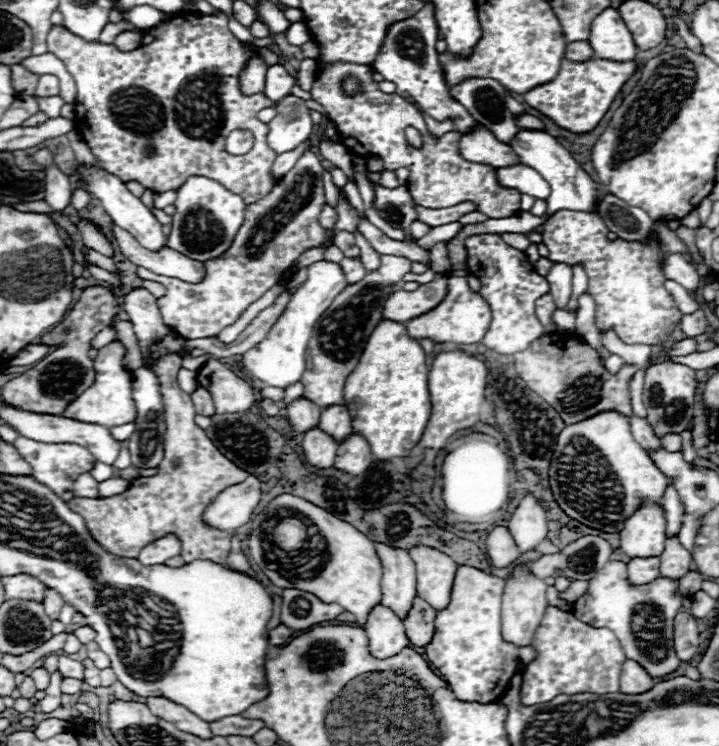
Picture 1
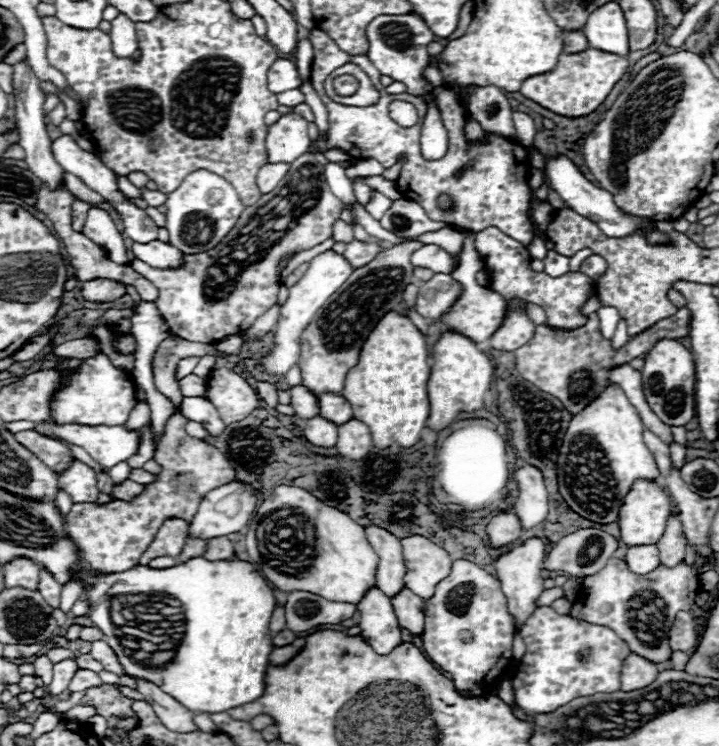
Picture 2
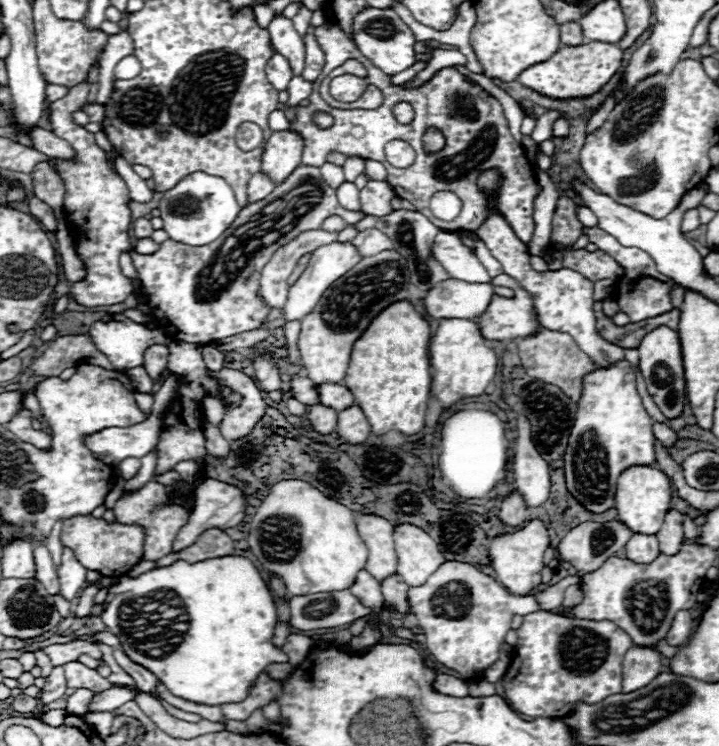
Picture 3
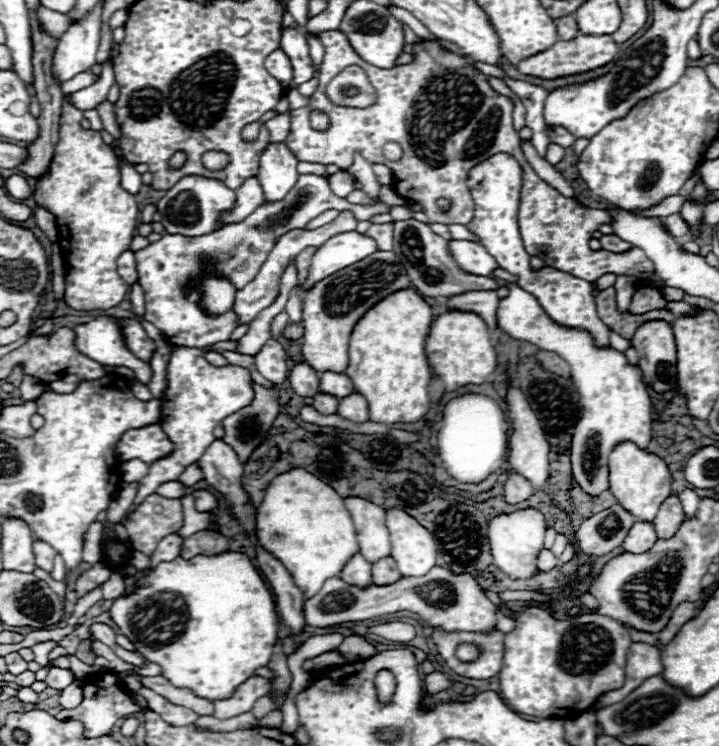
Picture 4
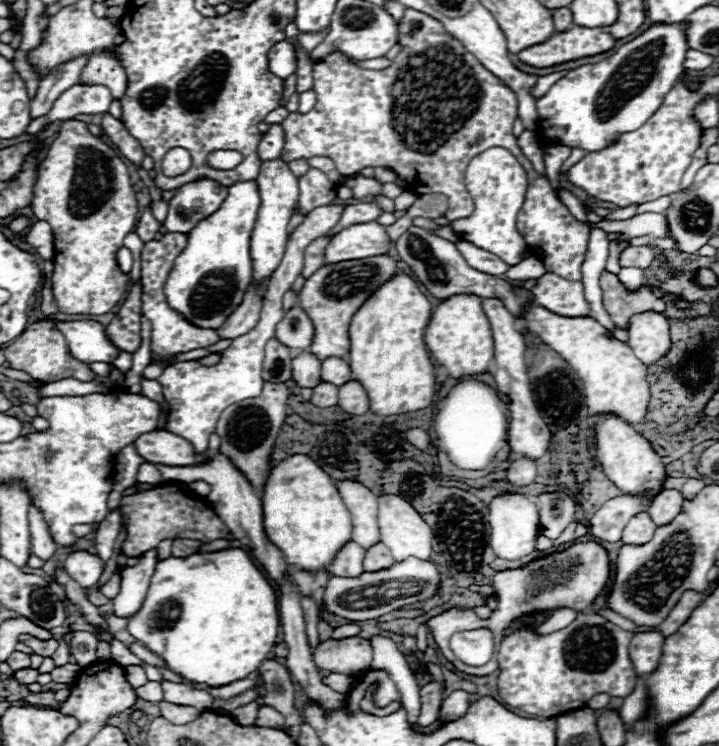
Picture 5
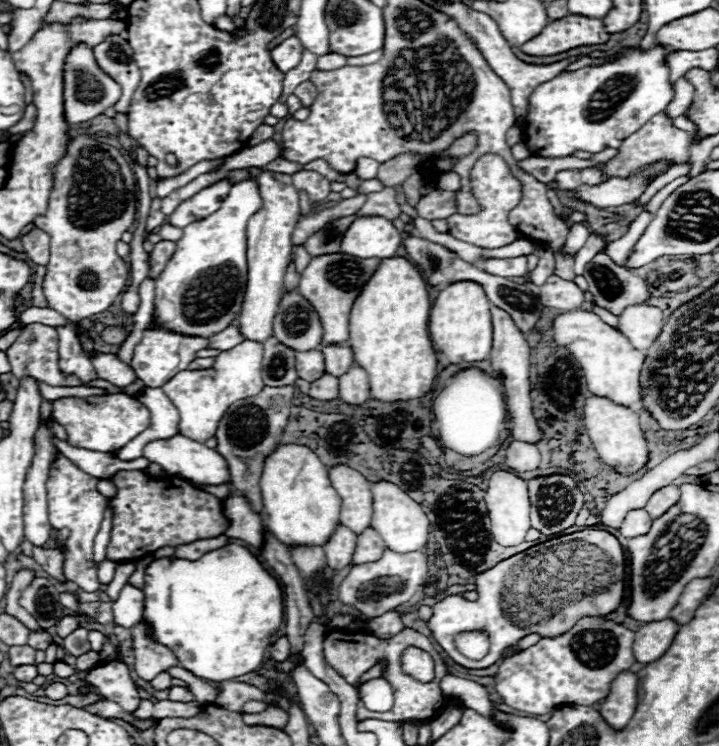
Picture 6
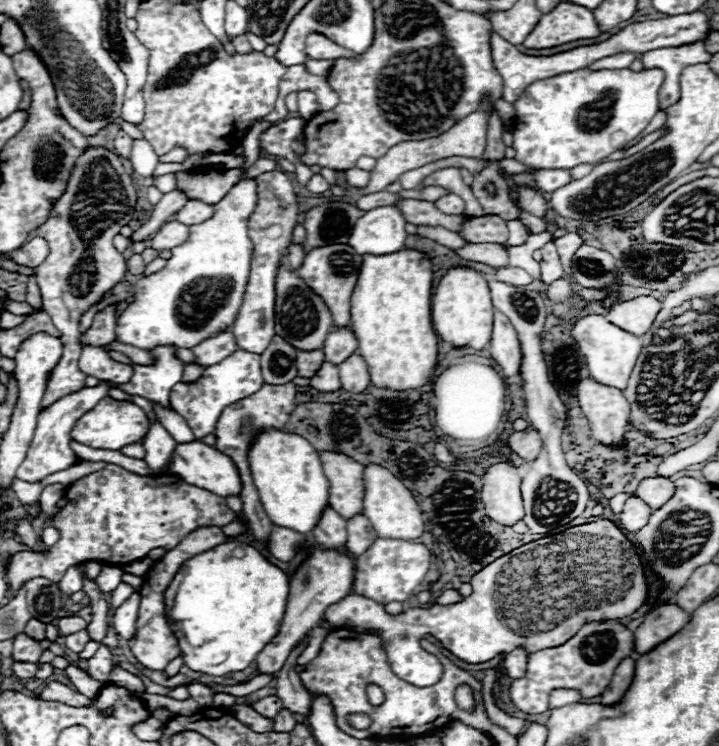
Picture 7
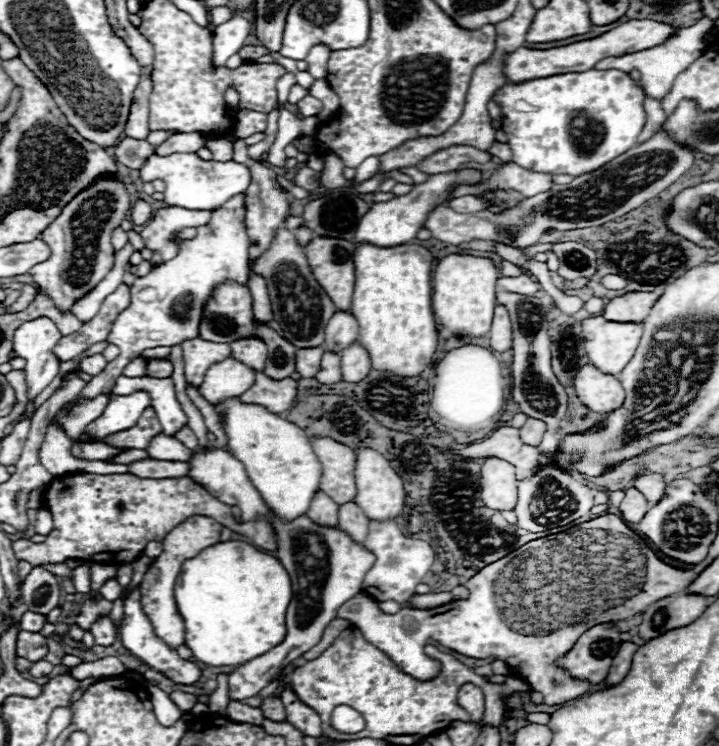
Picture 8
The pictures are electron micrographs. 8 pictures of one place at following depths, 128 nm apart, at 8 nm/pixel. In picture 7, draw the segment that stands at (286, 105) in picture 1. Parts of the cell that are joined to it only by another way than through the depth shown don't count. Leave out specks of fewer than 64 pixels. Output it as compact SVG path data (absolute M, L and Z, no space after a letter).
M264 172L256 176L258 182L258 210L248 222L248 234L252 240L252 256L250 256L250 276L246 284L244 302L240 306L238 318L232 326L232 334L240 348L262 354L270 344L274 332L274 302L276 302L276 274L280 264L284 262L288 248L292 244L292 230L298 224L298 196L290 178L280 172Z

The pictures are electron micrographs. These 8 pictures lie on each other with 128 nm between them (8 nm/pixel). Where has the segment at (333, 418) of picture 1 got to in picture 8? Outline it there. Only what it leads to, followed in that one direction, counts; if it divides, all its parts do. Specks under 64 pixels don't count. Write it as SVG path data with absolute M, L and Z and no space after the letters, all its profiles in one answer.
M336 312L334 318L330 318L330 326L326 326L326 342L322 344L322 348L340 354L356 340L358 340L358 324L352 318L352 314Z

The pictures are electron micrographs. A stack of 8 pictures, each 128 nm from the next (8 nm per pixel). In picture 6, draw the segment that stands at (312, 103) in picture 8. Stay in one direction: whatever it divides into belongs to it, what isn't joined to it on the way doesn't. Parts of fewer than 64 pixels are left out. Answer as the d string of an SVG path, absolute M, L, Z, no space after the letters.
M302 82L296 90L294 90L294 94L302 100L302 104L304 106L312 106L312 102L314 102L314 98L316 98L316 86L312 84L312 82Z

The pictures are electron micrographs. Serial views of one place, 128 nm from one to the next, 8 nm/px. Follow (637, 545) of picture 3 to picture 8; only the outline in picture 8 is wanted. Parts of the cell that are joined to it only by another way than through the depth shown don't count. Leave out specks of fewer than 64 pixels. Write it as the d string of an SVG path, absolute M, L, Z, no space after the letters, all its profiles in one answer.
M630 488L630 490L626 490L626 496L620 504L622 520L628 524L638 524L650 508L652 508L652 504L646 502L646 498L636 488Z

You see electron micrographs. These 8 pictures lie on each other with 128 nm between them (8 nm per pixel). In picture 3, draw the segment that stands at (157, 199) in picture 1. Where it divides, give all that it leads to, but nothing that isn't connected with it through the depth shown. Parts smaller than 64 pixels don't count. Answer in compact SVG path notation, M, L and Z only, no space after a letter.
M114 149L115 153L115 166L118 168L118 174L122 176L122 180L126 182L128 186L128 192L130 192L130 198L136 200L136 202L150 202L154 198L154 190L150 190L146 186L146 180L142 180L140 176L136 176L136 172L130 168L130 164L126 164L118 151Z

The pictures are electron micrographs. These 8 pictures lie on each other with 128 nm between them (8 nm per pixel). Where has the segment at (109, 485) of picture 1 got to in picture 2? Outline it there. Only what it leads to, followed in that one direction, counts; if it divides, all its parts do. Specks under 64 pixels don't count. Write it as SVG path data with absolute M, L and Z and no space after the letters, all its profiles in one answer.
M124 480L122 484L118 484L118 486L112 488L112 496L114 496L114 498L120 498L120 500L132 500L132 498L138 496L142 490L144 490L142 484L136 484L136 482L132 482L132 480Z

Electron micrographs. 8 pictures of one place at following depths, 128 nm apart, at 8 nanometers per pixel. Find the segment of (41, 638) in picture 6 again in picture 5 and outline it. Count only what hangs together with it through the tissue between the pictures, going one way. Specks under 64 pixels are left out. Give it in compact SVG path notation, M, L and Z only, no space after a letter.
M20 636L20 642L24 642L26 646L30 646L38 656L42 656L42 658L50 658L52 654L54 654L54 650L58 648L58 642L56 640L46 640L46 642L42 642L42 640L36 640L36 638L32 638L32 636Z

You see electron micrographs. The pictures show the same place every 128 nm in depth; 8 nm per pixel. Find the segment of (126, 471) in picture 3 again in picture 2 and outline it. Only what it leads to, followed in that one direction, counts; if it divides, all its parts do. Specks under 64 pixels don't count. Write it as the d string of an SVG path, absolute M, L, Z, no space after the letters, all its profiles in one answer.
M150 424L146 428L140 428L138 432L140 432L140 446L138 446L138 452L128 458L130 468L142 468L148 460L154 458L154 452L156 452L156 448L154 448L154 432L152 432Z

